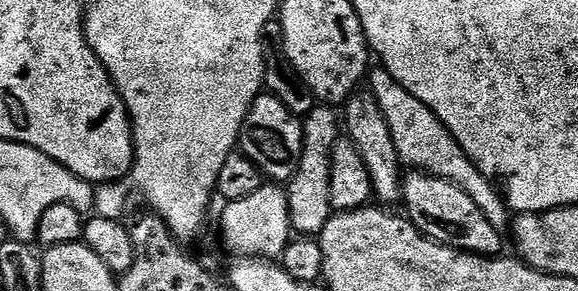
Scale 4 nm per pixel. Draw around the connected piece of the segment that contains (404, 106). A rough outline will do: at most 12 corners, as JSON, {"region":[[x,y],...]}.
{"region":[[388,71],[370,90],[401,164],[470,193],[494,229],[507,203],[458,141]]}

